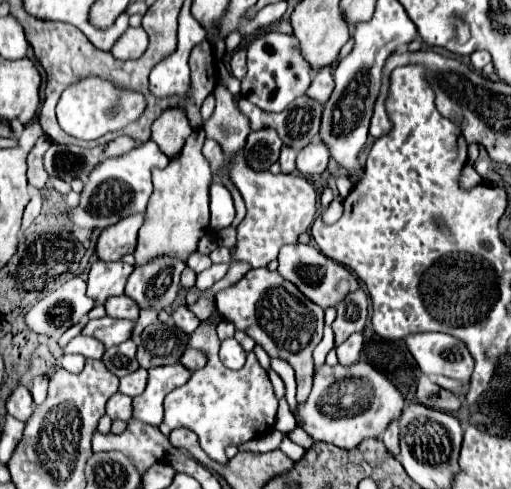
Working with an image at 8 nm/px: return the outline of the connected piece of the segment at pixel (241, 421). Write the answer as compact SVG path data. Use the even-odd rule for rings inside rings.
M209 320L191 334L189 348L205 350L207 364L201 370L195 370L185 386L175 388L165 398L165 420L159 430L169 436L175 428L189 428L199 436L201 448L215 462L225 464L225 448L229 444L243 444L257 434L273 430L277 414L277 398L273 394L271 380L267 372L259 366L253 352L247 354L247 362L241 370L229 370L221 364L217 356L217 334Z

